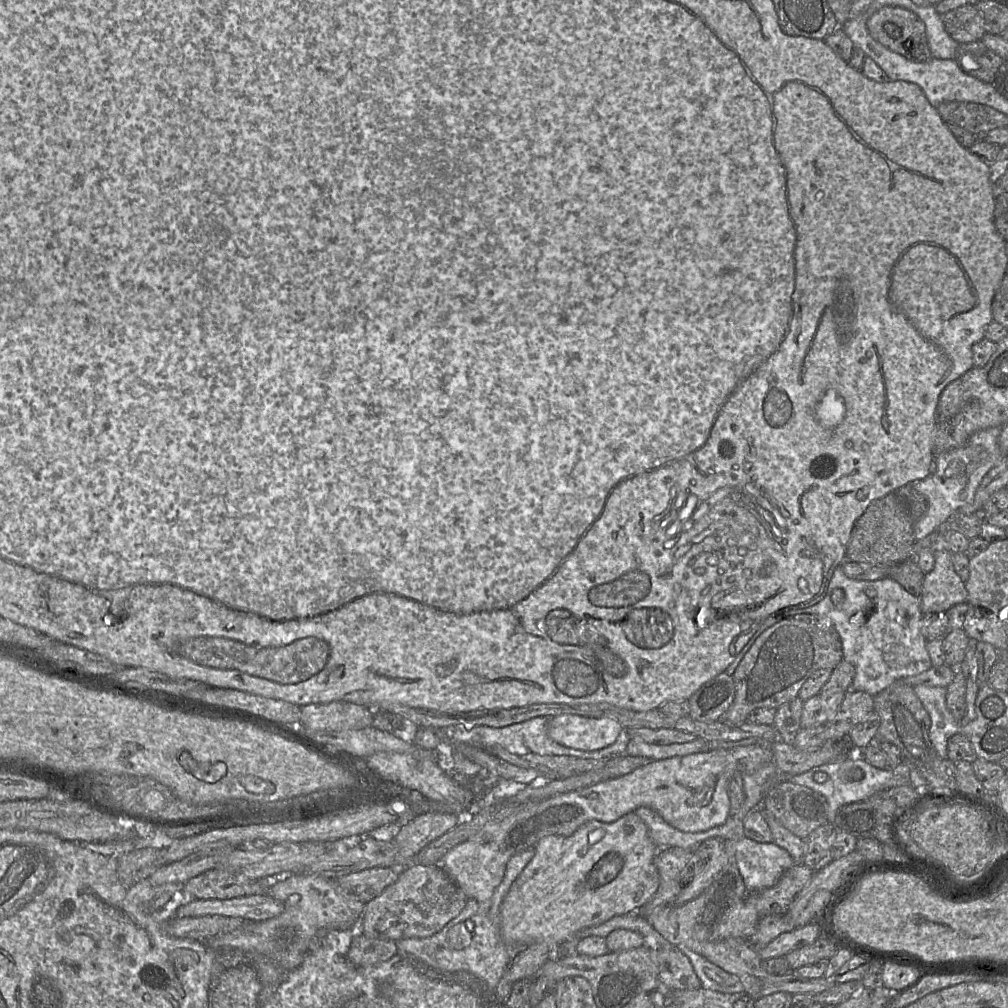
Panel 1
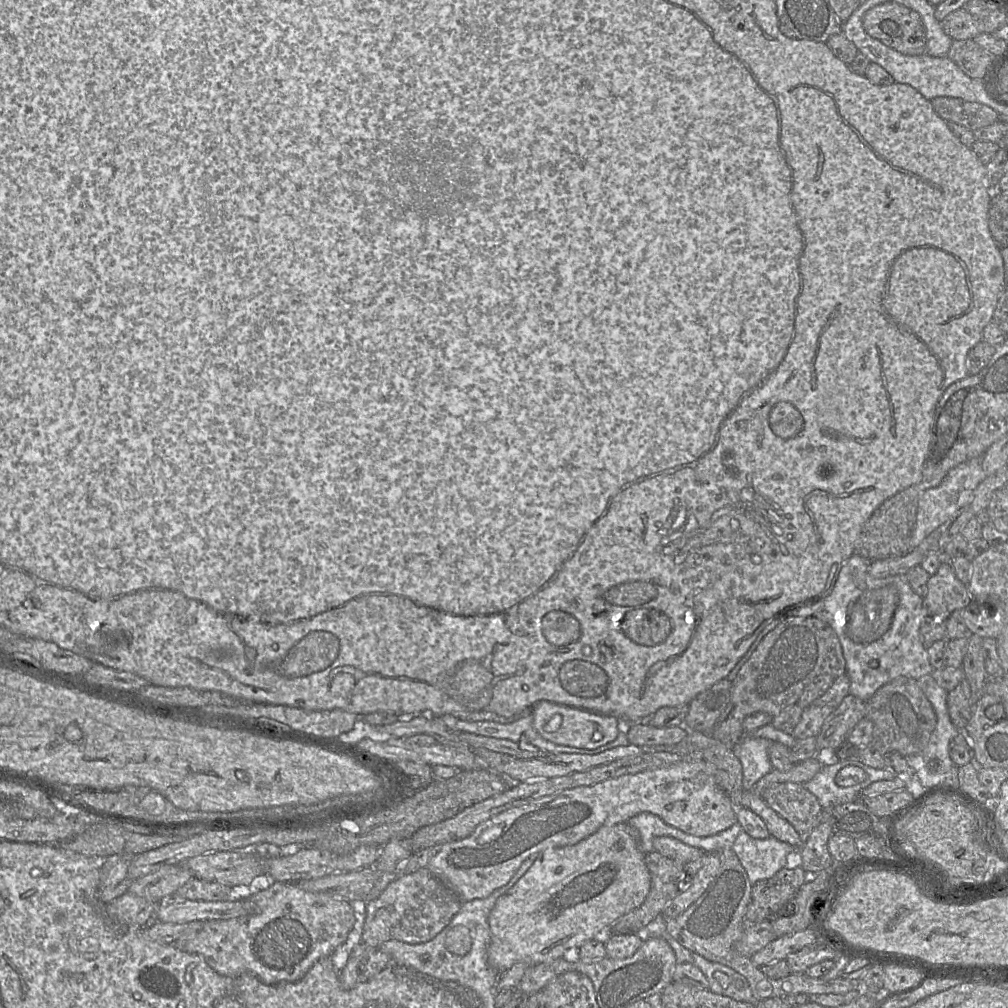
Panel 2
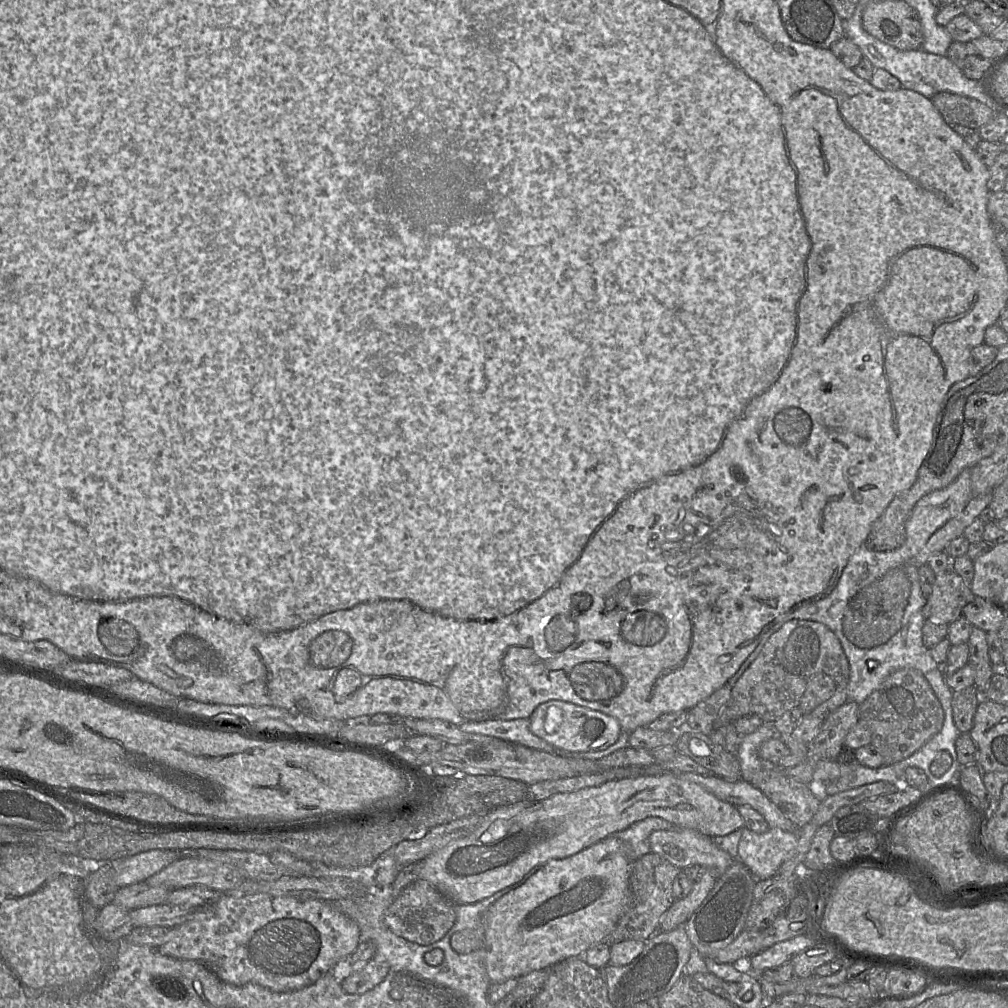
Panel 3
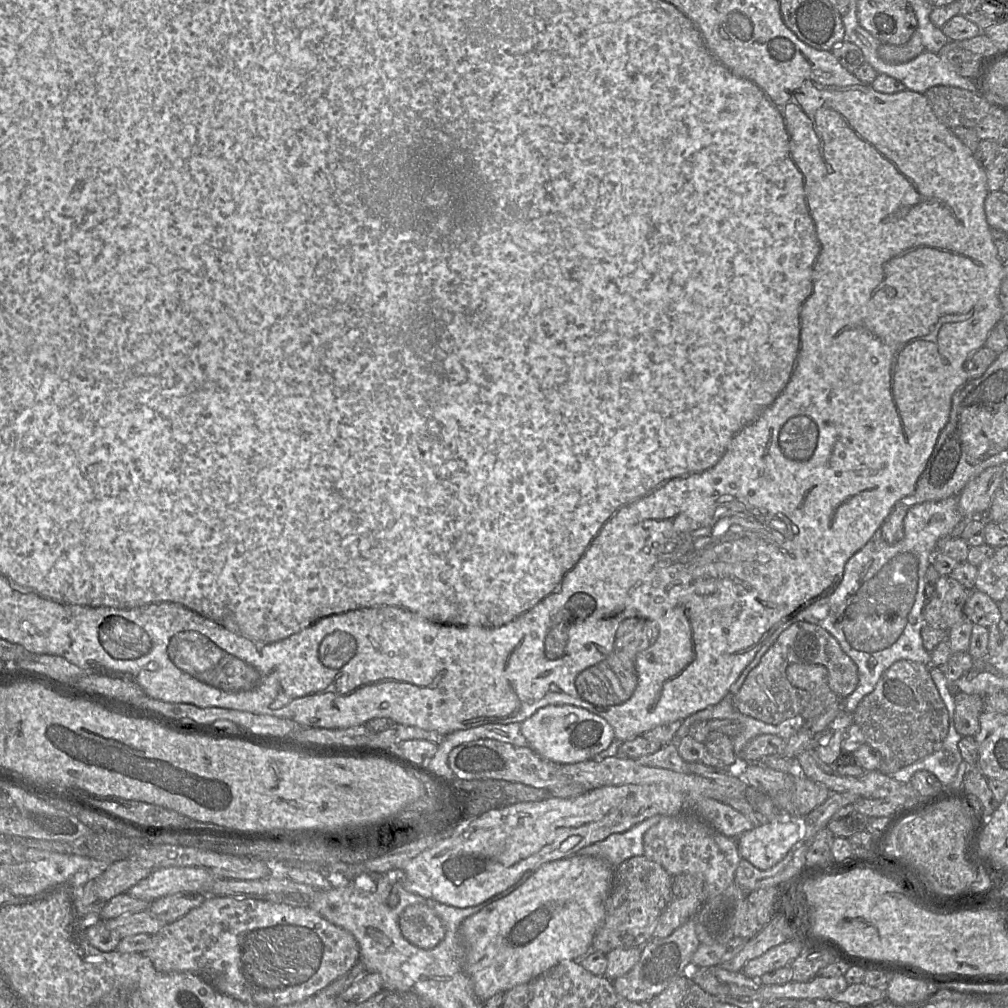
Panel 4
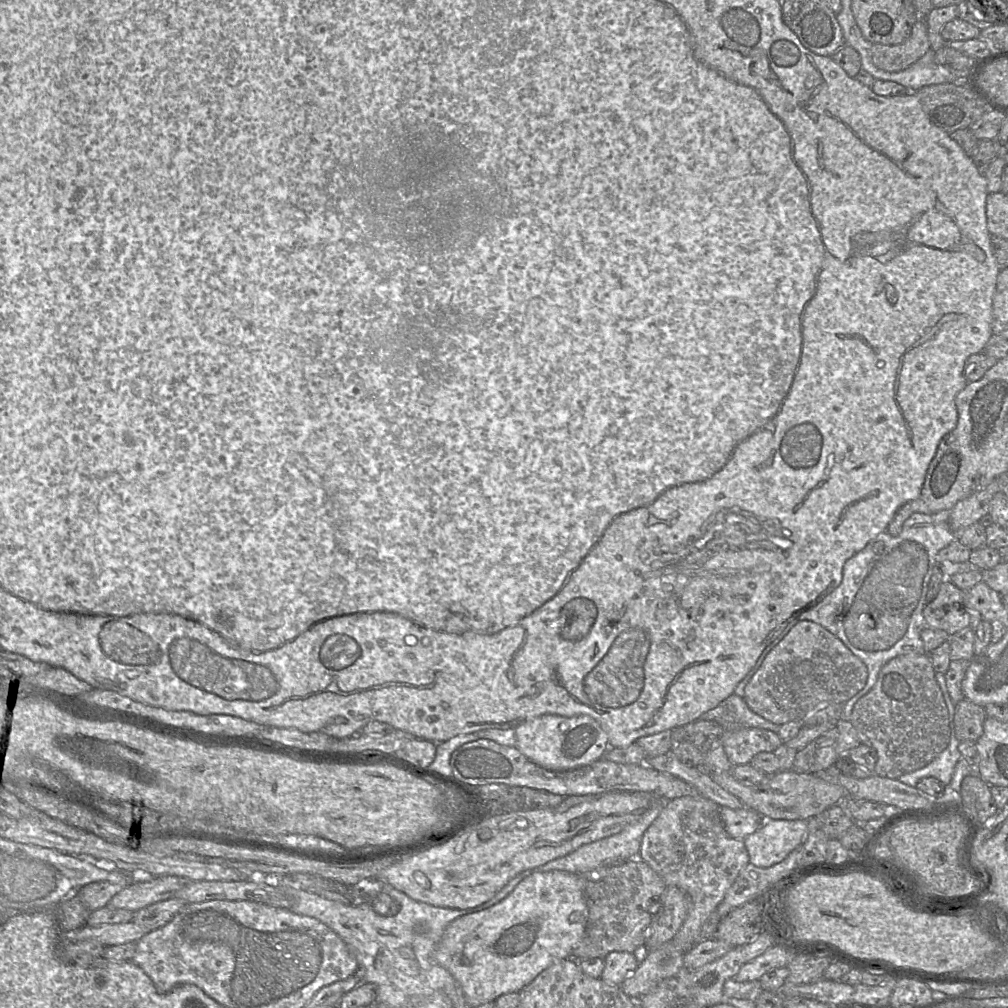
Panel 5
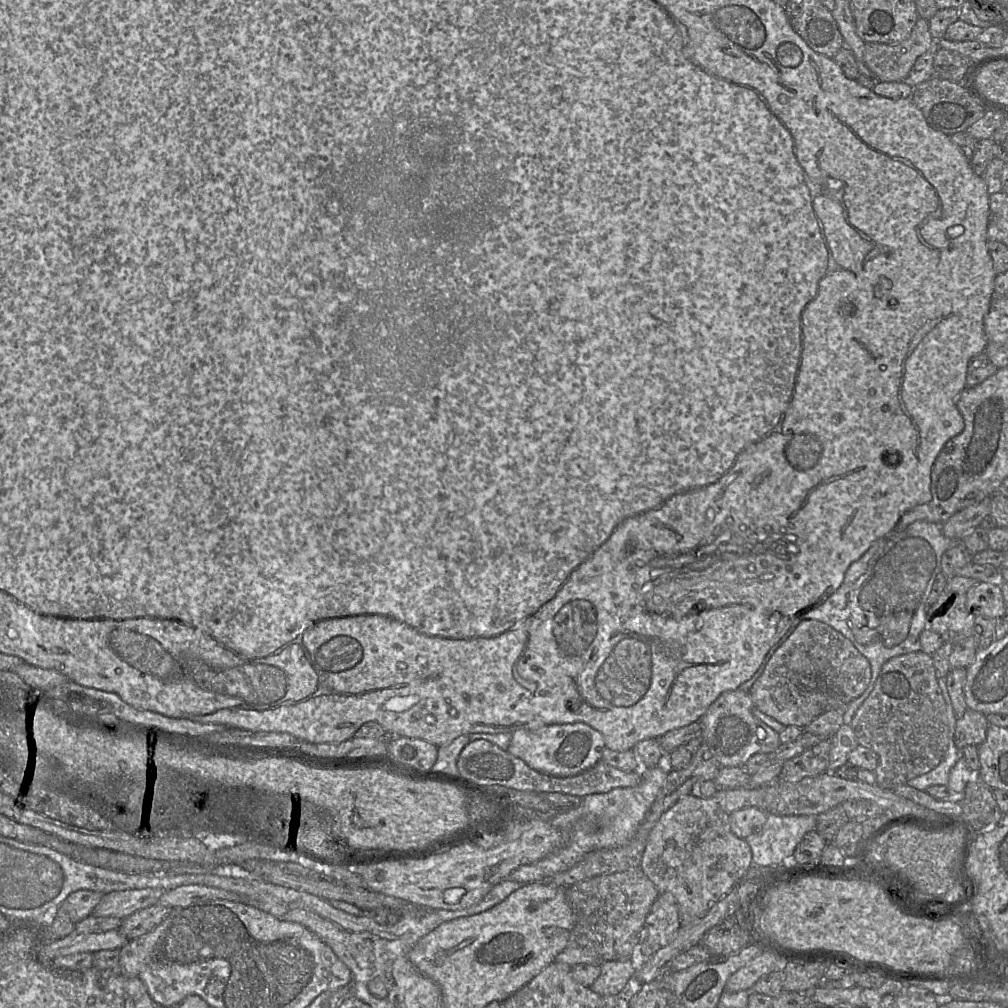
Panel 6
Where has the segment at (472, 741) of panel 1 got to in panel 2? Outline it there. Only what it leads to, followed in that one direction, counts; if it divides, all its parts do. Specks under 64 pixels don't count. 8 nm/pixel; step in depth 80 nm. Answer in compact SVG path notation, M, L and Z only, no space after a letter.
M532 713L507 723L495 722L469 722L461 721L453 716L433 717L442 719L447 727L453 727L460 732L471 733L479 736L495 739L510 740L515 743L524 742L532 745L540 751L551 754L580 754L587 753L588 749L562 746L544 739L534 728Z

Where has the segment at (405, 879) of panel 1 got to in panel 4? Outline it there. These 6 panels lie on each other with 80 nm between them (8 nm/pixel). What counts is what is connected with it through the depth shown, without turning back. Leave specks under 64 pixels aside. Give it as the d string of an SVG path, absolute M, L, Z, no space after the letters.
M425 903L407 906L400 915L399 927L411 944L429 949L445 936L445 928L436 913Z

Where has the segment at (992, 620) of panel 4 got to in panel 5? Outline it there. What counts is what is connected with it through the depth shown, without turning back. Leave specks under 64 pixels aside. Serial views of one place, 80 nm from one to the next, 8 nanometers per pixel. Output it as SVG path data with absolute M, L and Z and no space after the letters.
M983 581L966 591L965 606L974 620L992 623L1002 617L1002 595Z

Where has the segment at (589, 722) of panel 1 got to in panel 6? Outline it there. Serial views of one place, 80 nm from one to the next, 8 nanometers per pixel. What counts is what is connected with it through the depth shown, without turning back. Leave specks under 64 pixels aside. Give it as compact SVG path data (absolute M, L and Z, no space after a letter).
M583 722L553 724L537 730L514 731L507 751L532 769L558 777L577 775L597 764L606 748L603 735Z

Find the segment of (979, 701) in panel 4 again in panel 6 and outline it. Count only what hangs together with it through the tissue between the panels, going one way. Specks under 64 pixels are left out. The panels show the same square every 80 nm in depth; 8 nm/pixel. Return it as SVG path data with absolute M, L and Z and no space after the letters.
M968 708L956 721L956 746L960 750L969 745L979 746L986 739L988 726L985 714Z

